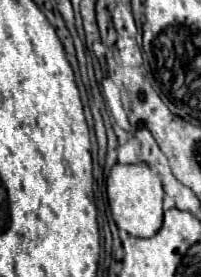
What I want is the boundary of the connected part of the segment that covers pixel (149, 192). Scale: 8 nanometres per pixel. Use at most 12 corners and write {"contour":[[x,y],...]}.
{"contour":[[113,165],[107,195],[121,240],[163,225],[163,185],[147,165]]}

